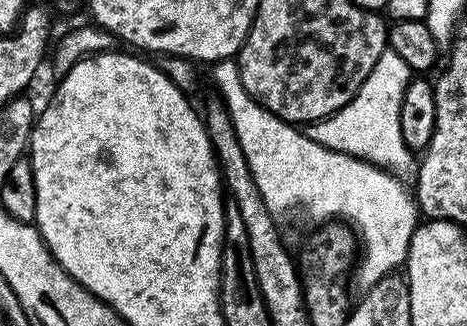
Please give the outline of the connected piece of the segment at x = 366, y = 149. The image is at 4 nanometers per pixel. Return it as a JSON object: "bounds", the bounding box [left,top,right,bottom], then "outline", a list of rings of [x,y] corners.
{"bounds":[303,48,418,180],"outline":[[[385,48],[382,56],[378,56],[378,64],[374,64],[370,76],[366,76],[355,96],[329,118],[307,123],[303,127],[304,135],[327,150],[373,162],[381,170],[395,174],[401,180],[415,179],[418,162],[413,151],[402,140],[400,123],[402,98],[406,96],[413,77],[414,71],[408,67],[406,60],[402,60],[398,52]]]}

